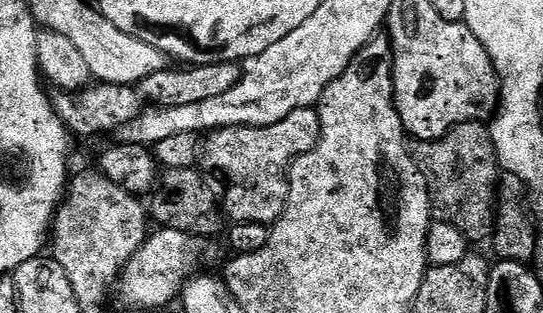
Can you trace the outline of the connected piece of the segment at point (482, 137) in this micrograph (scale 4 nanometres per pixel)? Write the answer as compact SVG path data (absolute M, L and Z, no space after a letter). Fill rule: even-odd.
M462 122L444 137L432 141L432 146L422 148L422 165L419 166L428 186L433 219L450 223L469 243L489 241L495 224L496 191L500 178L500 163L491 140L489 129L481 122Z

